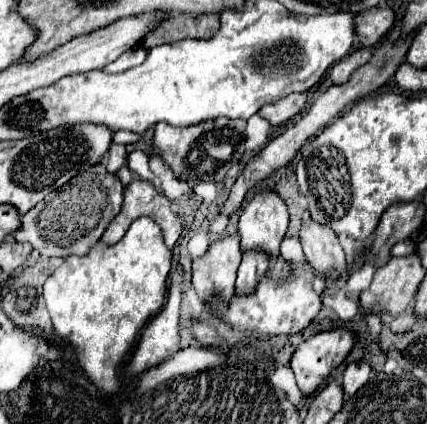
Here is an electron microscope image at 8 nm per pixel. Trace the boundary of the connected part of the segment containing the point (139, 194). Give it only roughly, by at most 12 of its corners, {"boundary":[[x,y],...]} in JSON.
{"boundary":[[134,179],[124,189],[122,211],[100,241],[114,245],[136,217],[160,225],[172,249],[182,223],[148,181]]}

